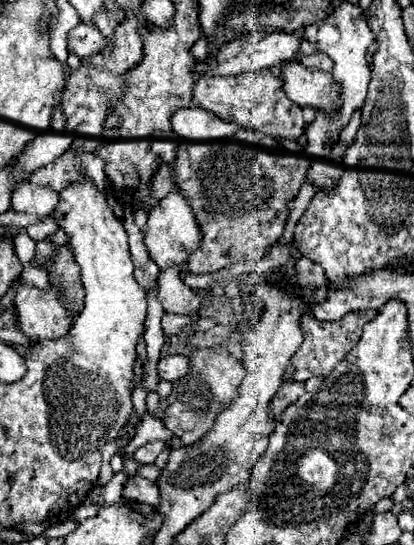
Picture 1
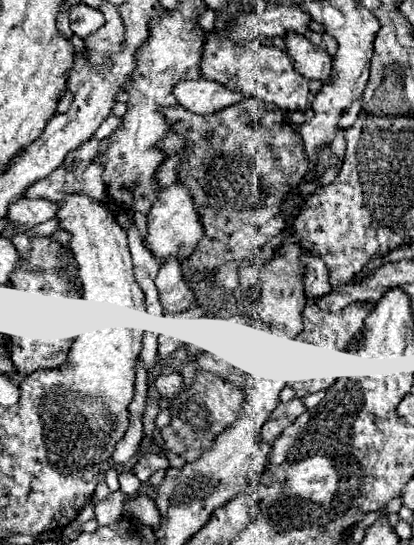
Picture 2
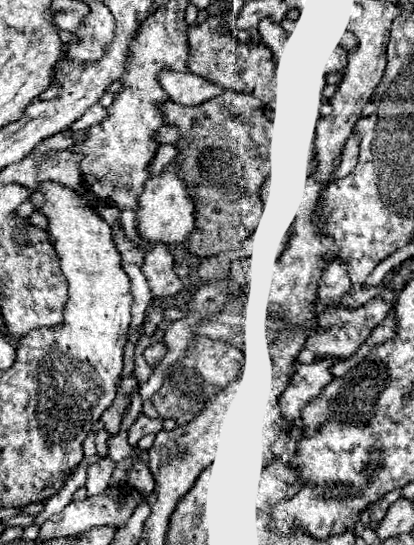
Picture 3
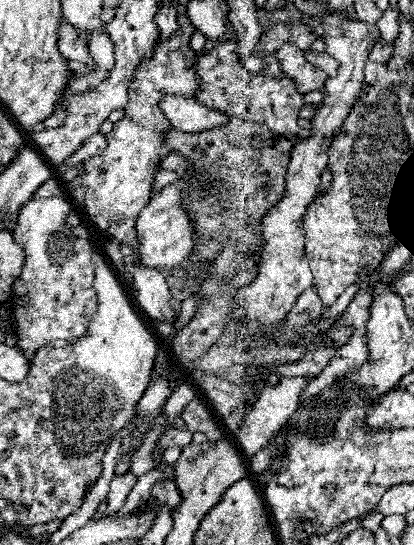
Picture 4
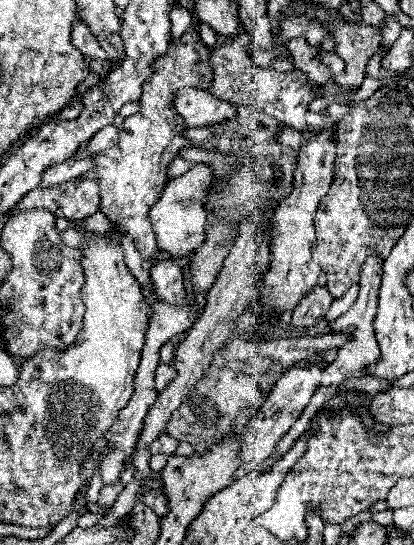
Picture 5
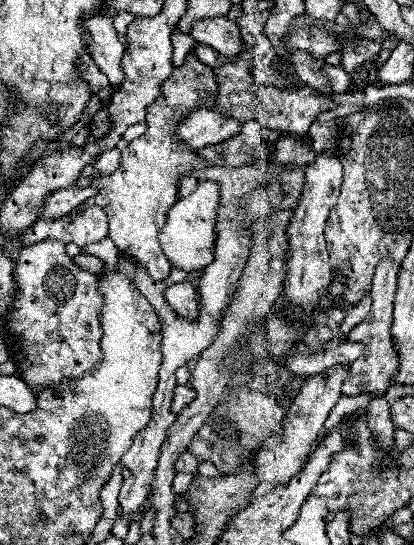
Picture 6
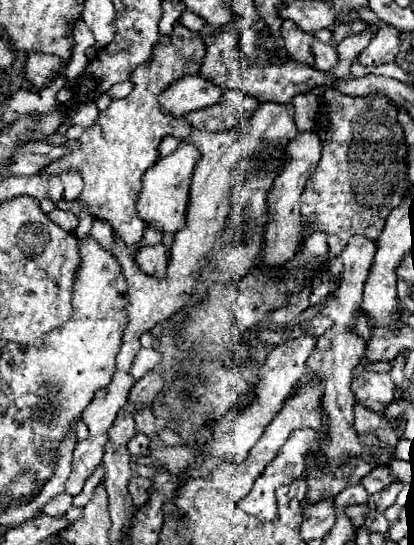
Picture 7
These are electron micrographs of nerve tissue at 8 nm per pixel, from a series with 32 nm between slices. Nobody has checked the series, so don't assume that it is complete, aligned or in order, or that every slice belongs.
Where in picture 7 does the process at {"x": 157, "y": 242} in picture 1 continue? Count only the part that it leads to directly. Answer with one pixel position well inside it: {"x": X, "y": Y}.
{"x": 165, "y": 197}

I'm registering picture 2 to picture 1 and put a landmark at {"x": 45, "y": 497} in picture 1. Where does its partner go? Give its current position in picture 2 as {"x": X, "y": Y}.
{"x": 43, "y": 510}

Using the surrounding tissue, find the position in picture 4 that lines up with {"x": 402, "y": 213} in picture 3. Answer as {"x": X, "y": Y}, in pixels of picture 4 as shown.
{"x": 376, "y": 237}

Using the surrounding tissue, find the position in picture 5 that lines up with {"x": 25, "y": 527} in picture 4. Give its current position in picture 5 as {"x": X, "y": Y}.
{"x": 20, "y": 530}

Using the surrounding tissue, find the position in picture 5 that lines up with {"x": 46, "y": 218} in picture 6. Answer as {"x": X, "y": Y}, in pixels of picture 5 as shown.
{"x": 37, "y": 190}

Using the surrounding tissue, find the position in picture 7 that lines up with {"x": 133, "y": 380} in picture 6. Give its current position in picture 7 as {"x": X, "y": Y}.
{"x": 98, "y": 340}

